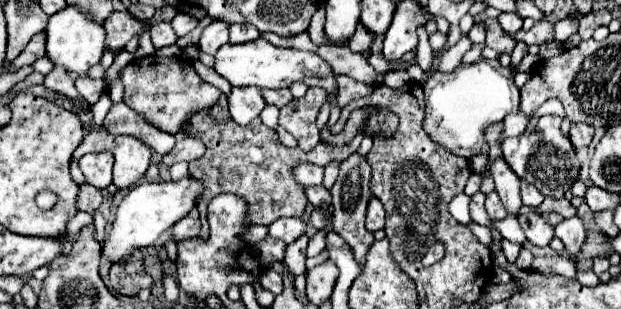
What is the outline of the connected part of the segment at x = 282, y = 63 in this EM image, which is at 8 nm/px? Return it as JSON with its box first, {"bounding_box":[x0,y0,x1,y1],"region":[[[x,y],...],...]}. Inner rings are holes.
{"bounding_box":[214,38,341,128],"region":[[[256,38],[246,44],[224,44],[214,56],[214,72],[226,78],[232,86],[258,86],[258,88],[288,88],[292,82],[304,82],[306,86],[324,88],[330,99],[330,117],[327,122],[331,128],[339,119],[341,108],[336,103],[338,86],[330,64],[326,64],[314,52],[302,52],[292,48],[276,48],[264,38]]]}

